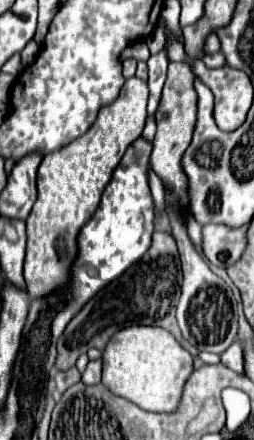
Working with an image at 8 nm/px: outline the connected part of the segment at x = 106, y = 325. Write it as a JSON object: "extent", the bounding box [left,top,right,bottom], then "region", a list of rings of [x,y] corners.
{"extent":[55,231,185,393],"region":[[[157,231],[153,235],[153,245],[149,247],[147,257],[149,263],[145,263],[145,257],[141,257],[141,261],[131,265],[117,281],[111,281],[95,297],[91,297],[85,303],[85,307],[65,327],[61,341],[57,341],[57,361],[55,361],[55,367],[59,369],[59,373],[55,375],[59,393],[65,393],[71,385],[75,385],[81,379],[81,373],[77,371],[77,367],[73,367],[77,357],[81,353],[87,353],[91,347],[105,349],[109,337],[113,337],[117,329],[125,329],[129,325],[157,325],[167,329],[181,345],[185,343],[175,319],[183,275],[173,235]]]}

